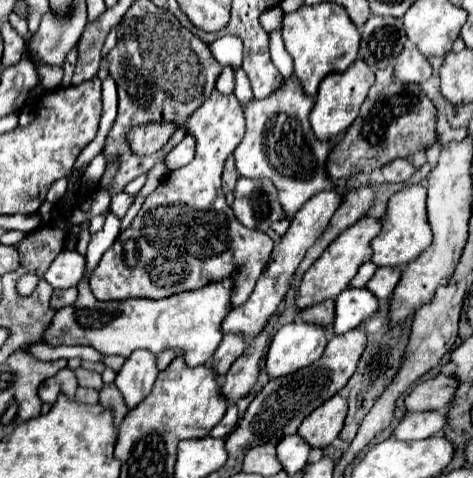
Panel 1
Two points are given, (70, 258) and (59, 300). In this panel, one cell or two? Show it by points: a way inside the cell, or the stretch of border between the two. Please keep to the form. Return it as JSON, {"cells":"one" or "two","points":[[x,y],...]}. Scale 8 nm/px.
{"cells":"two","points":[[55,289],[77,287]]}

